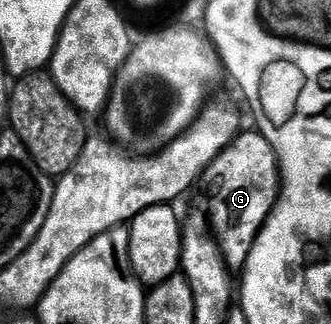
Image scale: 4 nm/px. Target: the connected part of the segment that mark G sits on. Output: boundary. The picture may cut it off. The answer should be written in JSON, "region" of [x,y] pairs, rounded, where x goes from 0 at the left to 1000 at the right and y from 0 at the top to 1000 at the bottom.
{"region":[[[761,398],[737,417],[713,414],[686,457],[628,509],[613,534],[610,562],[650,565],[650,593],[637,602],[637,676],[631,698],[662,750],[674,799],[701,840],[731,840],[752,806],[752,781],[770,753],[770,735],[795,704],[795,688],[819,664],[819,648],[843,614],[849,556],[843,549],[843,488],[831,481],[825,448],[779,401]]]}

